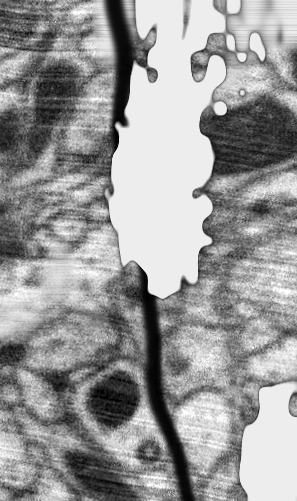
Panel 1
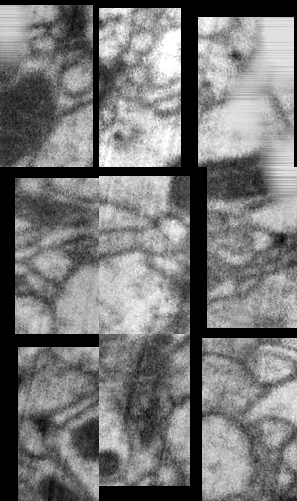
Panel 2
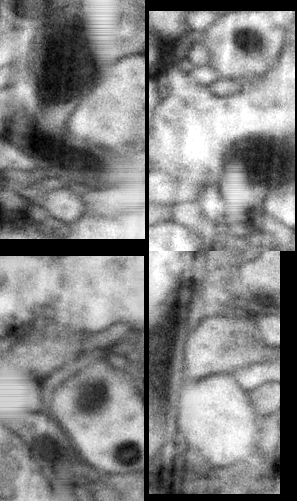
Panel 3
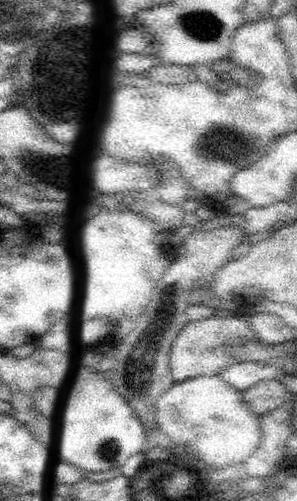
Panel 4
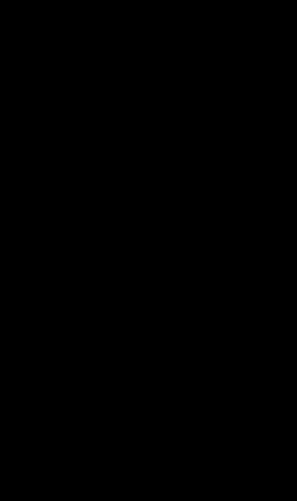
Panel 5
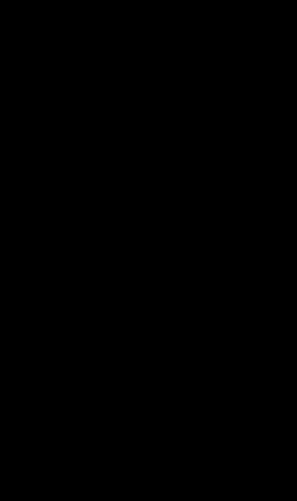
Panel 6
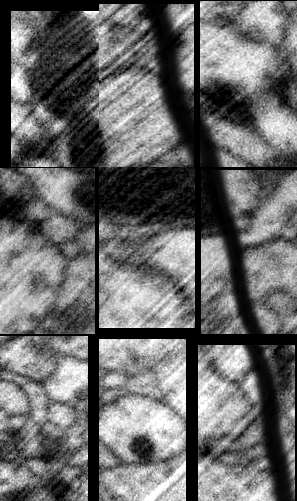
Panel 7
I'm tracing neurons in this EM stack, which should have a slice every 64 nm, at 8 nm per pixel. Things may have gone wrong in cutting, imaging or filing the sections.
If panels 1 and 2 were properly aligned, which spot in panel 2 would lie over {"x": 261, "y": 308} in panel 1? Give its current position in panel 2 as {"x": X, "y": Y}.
{"x": 273, "y": 345}

